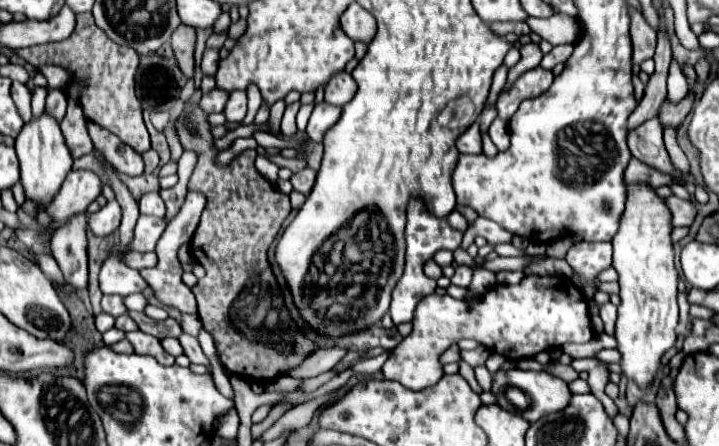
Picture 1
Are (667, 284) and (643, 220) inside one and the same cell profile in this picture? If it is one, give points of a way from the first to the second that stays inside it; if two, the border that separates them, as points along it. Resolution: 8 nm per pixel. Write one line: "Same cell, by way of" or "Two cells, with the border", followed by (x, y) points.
Same cell, by way of (654, 252)

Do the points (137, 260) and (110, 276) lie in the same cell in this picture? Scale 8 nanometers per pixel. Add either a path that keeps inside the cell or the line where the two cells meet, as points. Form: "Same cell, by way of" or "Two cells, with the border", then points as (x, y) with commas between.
Two cells, with the border (124, 251), (124, 257), (122, 258), (122, 260), (130, 268), (140, 270)

